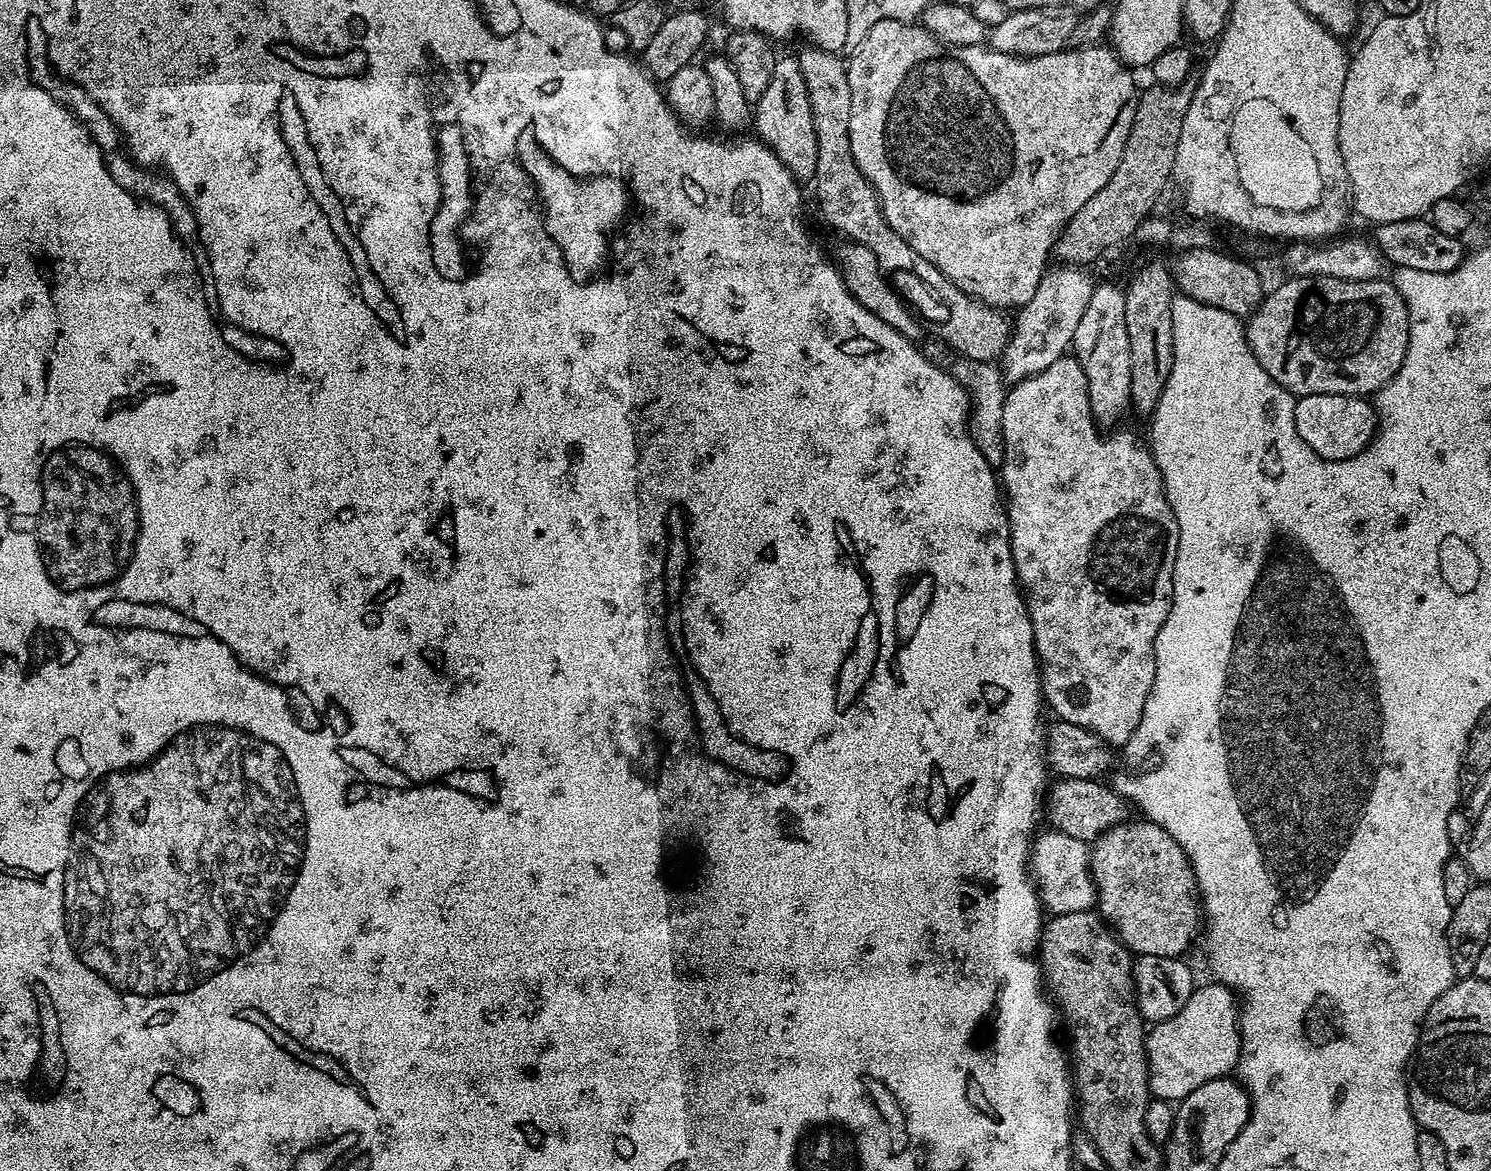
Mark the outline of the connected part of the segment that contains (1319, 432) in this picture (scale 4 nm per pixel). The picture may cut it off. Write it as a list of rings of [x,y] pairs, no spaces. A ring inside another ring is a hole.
[[[1338,394],[1301,396],[1294,406],[1294,426],[1314,454],[1327,460],[1349,460],[1368,449],[1378,431],[1378,412],[1371,399]]]

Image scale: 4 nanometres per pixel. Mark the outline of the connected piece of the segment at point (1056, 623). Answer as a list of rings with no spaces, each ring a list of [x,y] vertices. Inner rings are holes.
[[[1066,354],[1062,358],[1058,358],[1058,362],[1054,362],[1051,366],[1046,366],[1046,370],[1042,370],[1038,374],[1034,374],[1030,378],[1013,383],[1007,389],[1004,397],[1004,408],[1002,410],[1002,434],[1004,435],[1004,463],[999,465],[998,476],[1002,481],[1002,492],[1006,497],[1006,507],[1008,509],[1008,525],[1010,526],[1010,542],[1012,543],[1012,557],[1016,563],[1016,579],[1020,585],[1020,590],[1024,598],[1024,603],[1028,605],[1028,613],[1030,614],[1030,622],[1034,630],[1034,646],[1036,647],[1036,658],[1040,662],[1040,687],[1044,690],[1044,699],[1049,709],[1056,711],[1055,715],[1059,719],[1070,722],[1074,726],[1082,726],[1086,730],[1090,730],[1098,738],[1102,738],[1110,746],[1123,746],[1128,743],[1130,734],[1134,734],[1134,730],[1138,730],[1140,719],[1142,718],[1142,710],[1146,706],[1146,698],[1152,692],[1154,686],[1154,674],[1156,673],[1156,639],[1158,638],[1158,630],[1162,630],[1162,622],[1166,622],[1166,618],[1170,614],[1170,606],[1172,605],[1172,595],[1174,594],[1174,562],[1178,554],[1178,518],[1174,518],[1174,510],[1170,510],[1170,502],[1164,497],[1164,479],[1158,470],[1156,460],[1152,456],[1151,447],[1147,443],[1144,444],[1132,432],[1112,432],[1109,436],[1100,436],[1101,429],[1098,427],[1095,418],[1092,416],[1092,407],[1088,401],[1088,382],[1086,374],[1080,363],[1076,360],[1075,355]]]

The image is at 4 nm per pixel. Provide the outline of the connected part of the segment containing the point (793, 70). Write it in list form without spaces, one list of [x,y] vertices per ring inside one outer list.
[[[781,55],[774,66],[774,74],[770,74],[770,83],[762,98],[754,104],[754,129],[760,143],[772,149],[772,153],[780,159],[782,166],[790,170],[790,174],[801,182],[811,181],[818,166],[818,138],[814,134],[814,114],[810,114],[810,98],[806,94],[806,78],[802,78],[799,59],[795,55]]]

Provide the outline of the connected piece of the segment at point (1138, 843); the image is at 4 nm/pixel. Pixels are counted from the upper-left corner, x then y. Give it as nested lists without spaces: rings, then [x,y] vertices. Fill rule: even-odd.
[[[1147,818],[1139,819],[1134,824],[1125,822],[1106,830],[1091,845],[1090,867],[1092,880],[1096,884],[1098,912],[1129,952],[1136,956],[1180,958],[1202,928],[1202,905],[1200,893],[1196,891],[1194,870],[1182,846],[1178,846],[1178,842],[1174,842],[1162,826]]]

